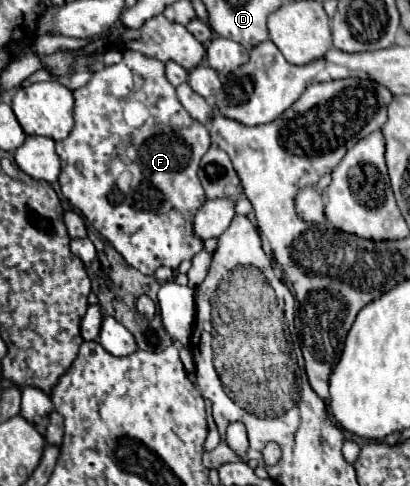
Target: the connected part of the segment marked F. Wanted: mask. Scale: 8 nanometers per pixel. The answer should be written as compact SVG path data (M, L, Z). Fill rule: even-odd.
M126 50L122 62L94 72L86 86L74 90L76 126L68 138L56 142L56 154L62 160L62 194L122 254L122 258L142 274L154 274L158 266L178 270L182 260L192 260L192 256L202 250L202 240L192 232L192 220L206 200L196 172L200 158L210 146L210 134L200 122L194 122L190 114L186 114L164 70L162 62ZM136 76L142 78L140 86L134 82ZM130 100L142 102L148 108L148 118L138 128L128 126L124 120L124 104Z

